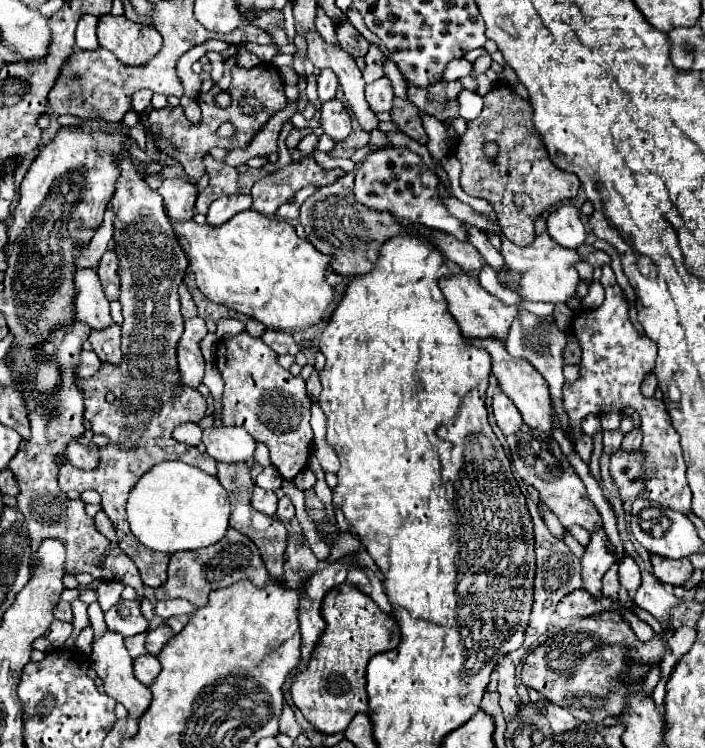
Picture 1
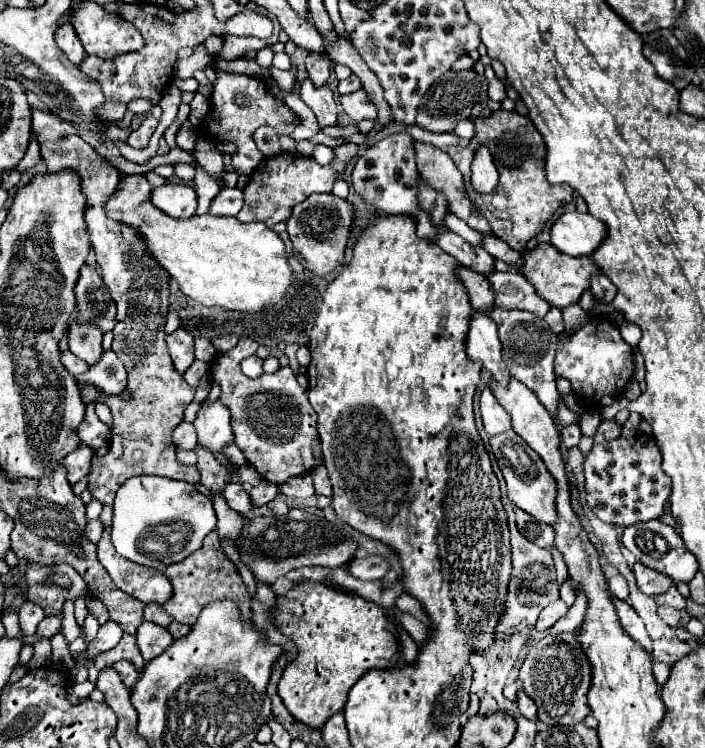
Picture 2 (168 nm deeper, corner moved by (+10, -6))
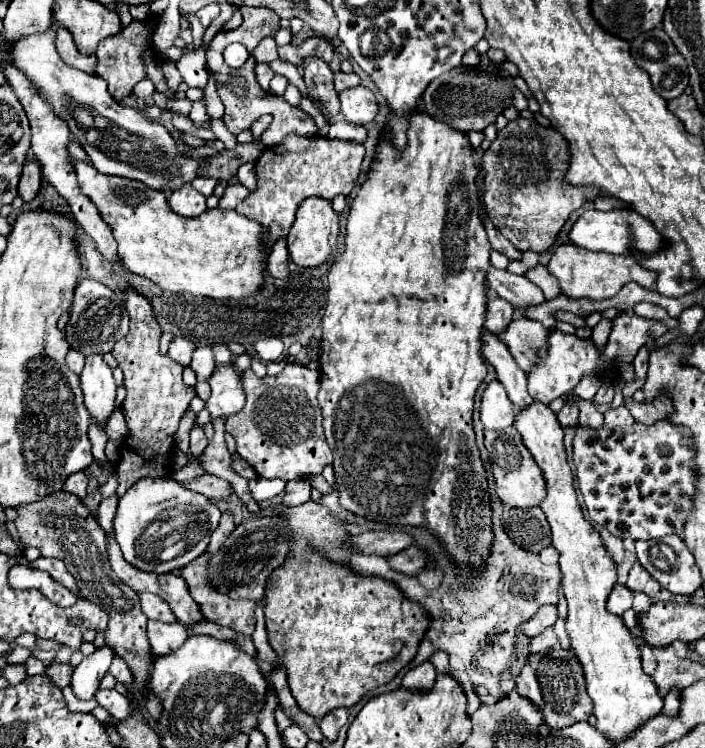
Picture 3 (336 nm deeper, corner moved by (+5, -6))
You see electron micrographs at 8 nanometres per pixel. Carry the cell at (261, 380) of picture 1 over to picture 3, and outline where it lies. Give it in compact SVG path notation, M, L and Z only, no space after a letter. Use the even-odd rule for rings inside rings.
M287 362L277 376L257 378L247 370L243 388L247 402L237 414L227 418L225 426L237 442L237 454L251 464L259 478L281 478L287 482L297 476L315 476L321 474L325 464L333 462L321 426L321 408L317 404L319 372L295 362Z

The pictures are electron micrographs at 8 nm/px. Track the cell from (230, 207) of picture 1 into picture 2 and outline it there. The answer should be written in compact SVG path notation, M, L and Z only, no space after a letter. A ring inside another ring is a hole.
M222 188L220 194L212 200L210 212L212 216L236 216L242 210L242 190L238 188Z

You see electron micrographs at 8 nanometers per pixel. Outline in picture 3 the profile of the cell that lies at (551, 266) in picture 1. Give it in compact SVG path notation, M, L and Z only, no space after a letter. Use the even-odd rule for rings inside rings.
M561 244L557 246L551 262L547 264L549 272L559 280L563 294L571 298L593 298L603 300L615 296L623 284L635 282L643 288L653 288L657 280L657 272L645 270L637 260L629 256L615 256L605 252L589 252L585 248L579 248L575 244Z

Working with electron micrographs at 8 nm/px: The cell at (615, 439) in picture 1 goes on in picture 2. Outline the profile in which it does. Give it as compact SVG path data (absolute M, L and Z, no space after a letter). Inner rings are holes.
M602 420L602 424L598 426L598 432L594 436L594 444L602 444L602 442L612 442L620 436L620 424L616 424L614 420Z

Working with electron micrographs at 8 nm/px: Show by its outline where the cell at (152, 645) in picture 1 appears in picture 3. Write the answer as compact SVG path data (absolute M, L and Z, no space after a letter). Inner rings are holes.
M149 620L147 622L147 638L149 638L153 654L163 656L163 654L177 650L189 638L189 632L179 622L165 624L165 622Z

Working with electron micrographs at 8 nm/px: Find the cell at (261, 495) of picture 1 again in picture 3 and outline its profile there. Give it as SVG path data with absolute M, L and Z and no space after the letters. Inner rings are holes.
M203 474L199 478L193 478L193 480L187 480L181 484L183 488L187 490L193 490L193 492L199 492L203 496L207 496L209 500L221 500L221 498L227 498L231 494L231 486L227 480L223 478L217 478L217 476L209 476L209 474Z

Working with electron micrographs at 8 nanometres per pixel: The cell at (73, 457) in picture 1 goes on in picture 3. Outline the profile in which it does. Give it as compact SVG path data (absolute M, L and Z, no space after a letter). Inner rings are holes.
M83 472L71 474L71 476L65 480L63 490L69 492L69 494L75 494L77 498L85 498L85 494L87 494L87 476L85 476Z

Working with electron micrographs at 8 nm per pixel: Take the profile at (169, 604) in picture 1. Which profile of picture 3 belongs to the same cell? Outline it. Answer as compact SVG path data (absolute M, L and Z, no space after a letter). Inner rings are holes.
M141 592L139 594L139 602L141 602L141 610L149 620L161 620L161 622L175 622L173 612L169 610L167 602L161 600L155 594L149 592Z

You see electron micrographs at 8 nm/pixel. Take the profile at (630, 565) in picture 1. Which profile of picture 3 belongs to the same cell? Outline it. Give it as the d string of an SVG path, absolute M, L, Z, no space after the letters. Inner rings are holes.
M615 584L613 592L609 594L609 600L607 600L607 610L611 614L621 616L625 610L631 608L631 602L633 602L633 592L623 584Z

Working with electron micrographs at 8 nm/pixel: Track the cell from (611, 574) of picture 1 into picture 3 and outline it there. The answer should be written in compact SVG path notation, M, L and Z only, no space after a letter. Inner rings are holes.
M555 648L553 652L549 652L547 656L541 658L537 678L541 682L541 692L543 692L543 698L545 698L543 718L553 730L559 730L559 728L571 726L575 722L587 720L587 716L593 710L593 700L589 698L589 694L585 690L583 668L581 668L581 664L575 656L567 654L561 648Z

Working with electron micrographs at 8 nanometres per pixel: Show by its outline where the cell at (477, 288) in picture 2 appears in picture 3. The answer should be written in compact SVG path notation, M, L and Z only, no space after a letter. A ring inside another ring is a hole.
M493 298L487 304L487 320L485 320L485 330L499 336L507 330L507 326L513 320L513 306L505 302L503 298Z

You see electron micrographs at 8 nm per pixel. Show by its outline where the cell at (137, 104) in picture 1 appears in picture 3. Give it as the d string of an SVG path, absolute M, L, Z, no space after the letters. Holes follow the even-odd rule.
M141 80L141 82L137 82L135 88L133 88L133 94L135 94L137 98L143 98L143 100L151 100L153 92L155 92L155 86L153 86L151 80Z

